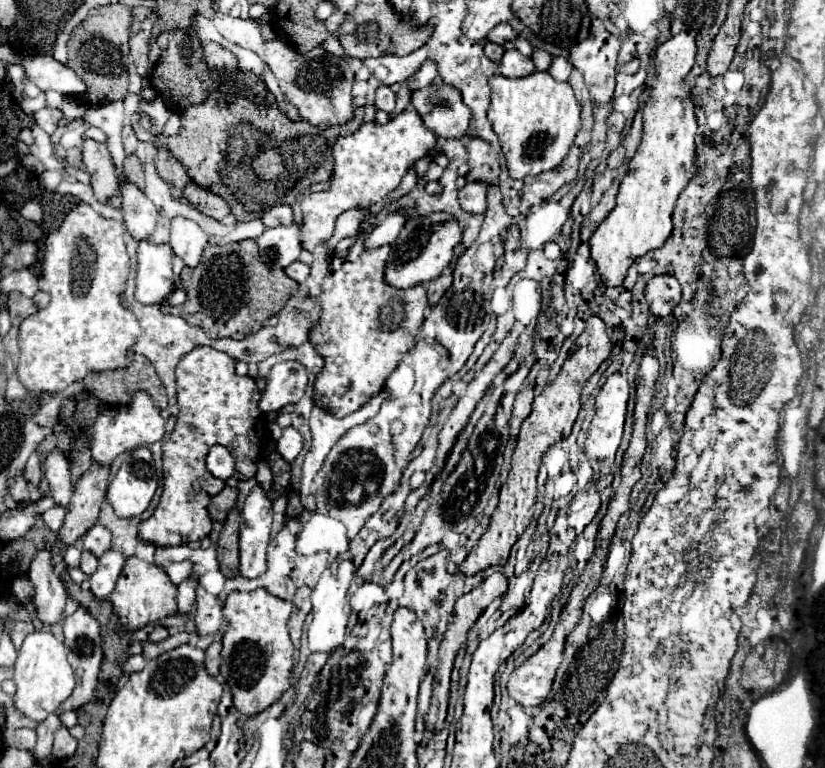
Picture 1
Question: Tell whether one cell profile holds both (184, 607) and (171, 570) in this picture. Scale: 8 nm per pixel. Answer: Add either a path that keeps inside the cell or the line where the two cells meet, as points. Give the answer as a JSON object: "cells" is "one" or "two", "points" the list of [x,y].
{"cells":"two","points":[[177,586],[180,585],[182,581],[191,578]]}

